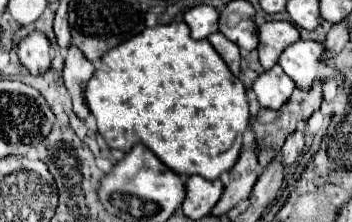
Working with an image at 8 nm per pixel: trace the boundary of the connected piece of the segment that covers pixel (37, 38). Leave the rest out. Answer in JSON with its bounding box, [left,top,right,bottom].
[16,33,50,75]

